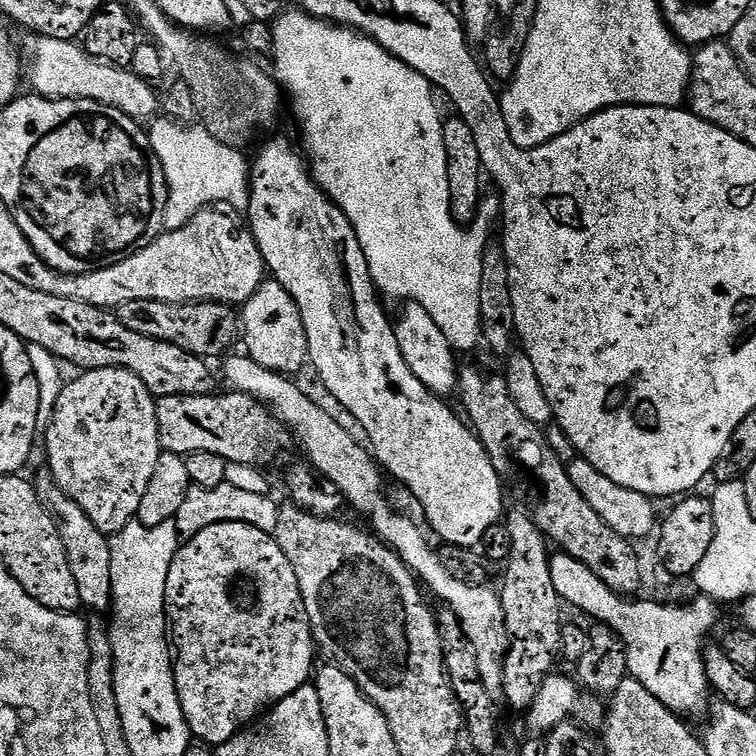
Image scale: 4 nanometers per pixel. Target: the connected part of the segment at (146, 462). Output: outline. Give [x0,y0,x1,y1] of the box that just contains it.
[44,368,162,538]

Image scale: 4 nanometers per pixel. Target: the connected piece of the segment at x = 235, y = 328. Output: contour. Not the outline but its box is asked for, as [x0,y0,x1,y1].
[114,300,242,358]

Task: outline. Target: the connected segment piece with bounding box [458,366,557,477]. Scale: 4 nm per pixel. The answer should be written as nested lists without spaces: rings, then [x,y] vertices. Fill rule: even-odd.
[[[464,366],[460,371],[458,396],[464,399],[464,408],[469,416],[467,419],[484,443],[484,449],[488,451],[488,457],[497,472],[506,474],[511,464],[520,463],[528,474],[535,477],[540,470],[544,470],[546,454],[557,452],[557,449],[540,433],[543,432],[541,425],[532,424],[521,412],[512,409],[510,390],[503,375],[492,376],[472,366]]]

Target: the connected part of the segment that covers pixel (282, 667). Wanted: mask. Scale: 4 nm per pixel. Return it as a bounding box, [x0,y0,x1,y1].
[164,522,318,746]

